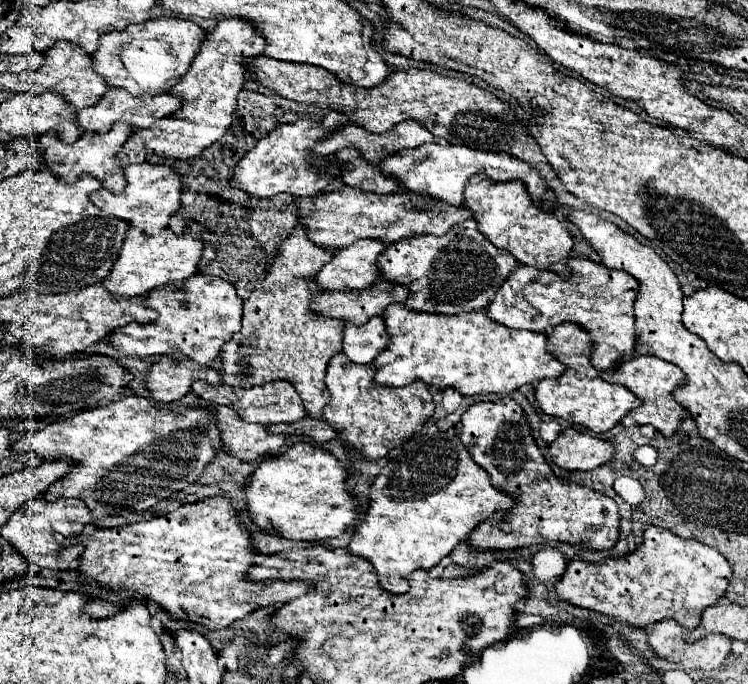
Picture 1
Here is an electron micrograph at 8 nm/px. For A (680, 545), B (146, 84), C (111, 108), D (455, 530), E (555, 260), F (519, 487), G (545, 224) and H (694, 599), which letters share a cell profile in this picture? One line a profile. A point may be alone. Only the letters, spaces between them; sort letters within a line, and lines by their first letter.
A H
B
C
D
E G
F

